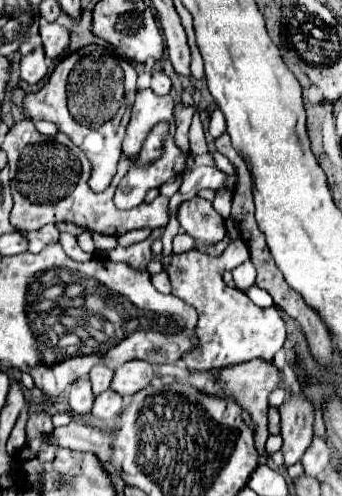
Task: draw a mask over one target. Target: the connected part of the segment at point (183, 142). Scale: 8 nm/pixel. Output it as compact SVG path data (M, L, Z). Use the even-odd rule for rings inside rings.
M177 104L175 106L175 122L177 122L177 144L179 148L185 148L185 152L189 152L189 126L191 126L191 118L195 114L193 106L185 106L185 104Z

